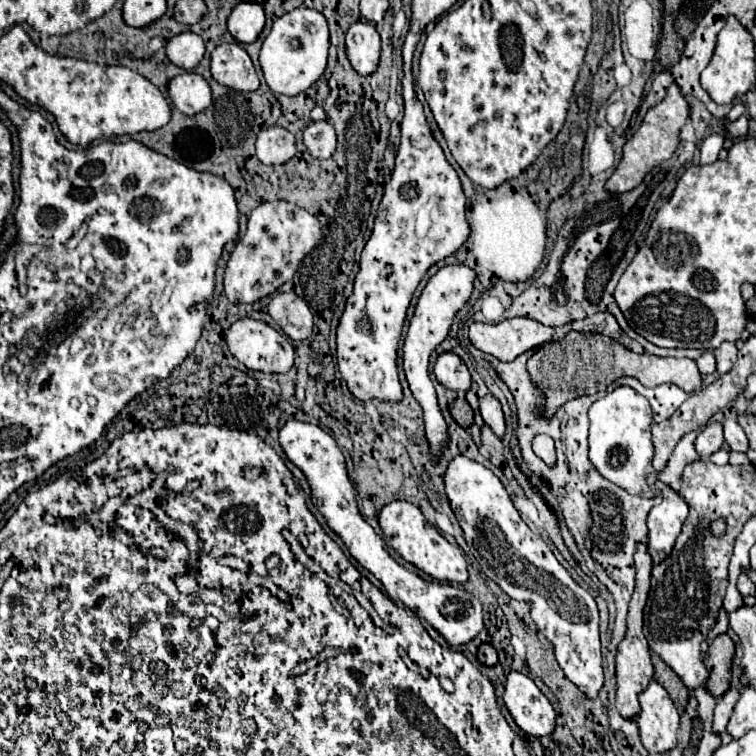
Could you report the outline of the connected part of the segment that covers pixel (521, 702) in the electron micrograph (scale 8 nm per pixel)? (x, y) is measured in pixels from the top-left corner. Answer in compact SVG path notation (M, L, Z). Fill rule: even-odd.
M511 671L503 701L523 733L531 737L545 737L555 731L557 713L531 677Z

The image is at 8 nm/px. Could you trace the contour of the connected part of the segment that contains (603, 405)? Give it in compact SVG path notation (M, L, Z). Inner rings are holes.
M617 387L591 405L589 421L589 459L593 467L627 493L651 497L651 489L645 481L645 471L653 459L653 443L649 431L653 415L647 399L631 387Z

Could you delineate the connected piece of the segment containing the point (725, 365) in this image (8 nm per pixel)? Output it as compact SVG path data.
M723 343L719 349L713 351L717 357L717 371L723 375L727 371L731 371L735 359L737 359L737 347L733 343Z

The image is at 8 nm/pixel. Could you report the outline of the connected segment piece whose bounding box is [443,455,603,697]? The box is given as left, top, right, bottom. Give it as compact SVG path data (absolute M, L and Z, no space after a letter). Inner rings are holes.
M455 455L447 465L443 483L451 509L465 531L465 541L483 573L511 599L533 603L533 621L553 643L557 663L567 679L587 697L597 697L603 687L603 667L599 647L599 610L595 599L573 581L547 543L527 527L505 485L491 469L465 455Z

